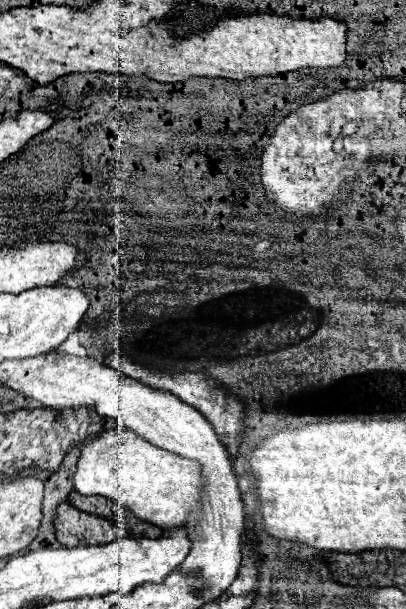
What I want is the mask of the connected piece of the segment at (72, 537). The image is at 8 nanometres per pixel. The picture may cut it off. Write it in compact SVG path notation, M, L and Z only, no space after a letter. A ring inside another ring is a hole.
M68 502L58 504L54 526L56 526L56 540L62 546L108 544L108 542L114 542L116 538L126 536L126 530L114 524L112 520L80 512Z

